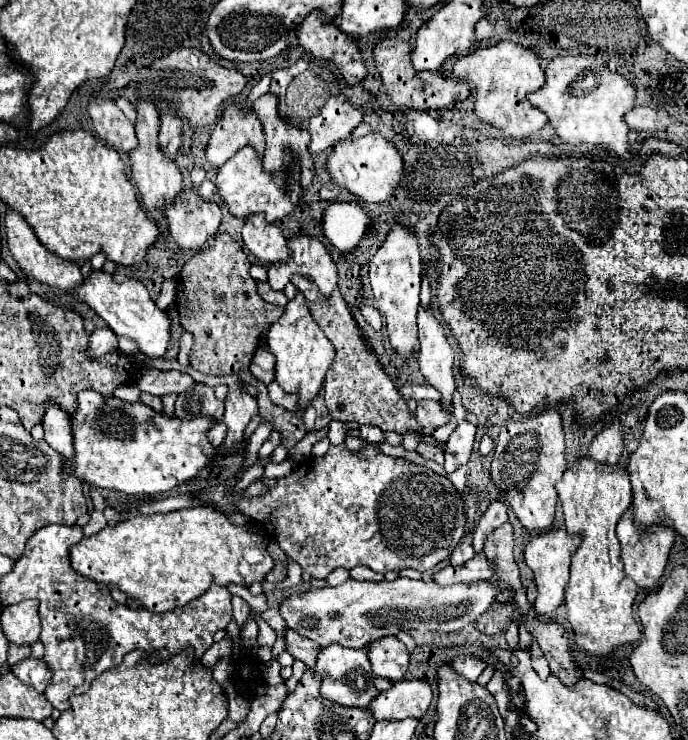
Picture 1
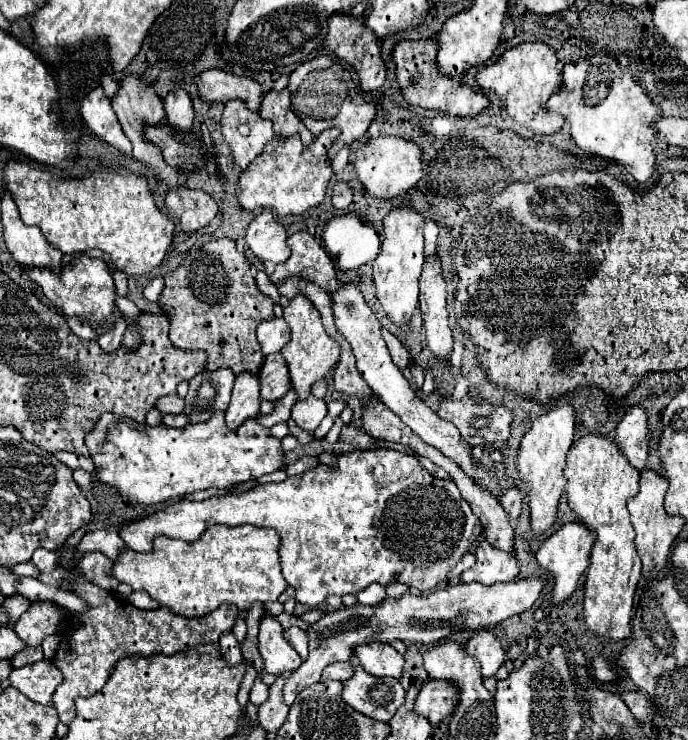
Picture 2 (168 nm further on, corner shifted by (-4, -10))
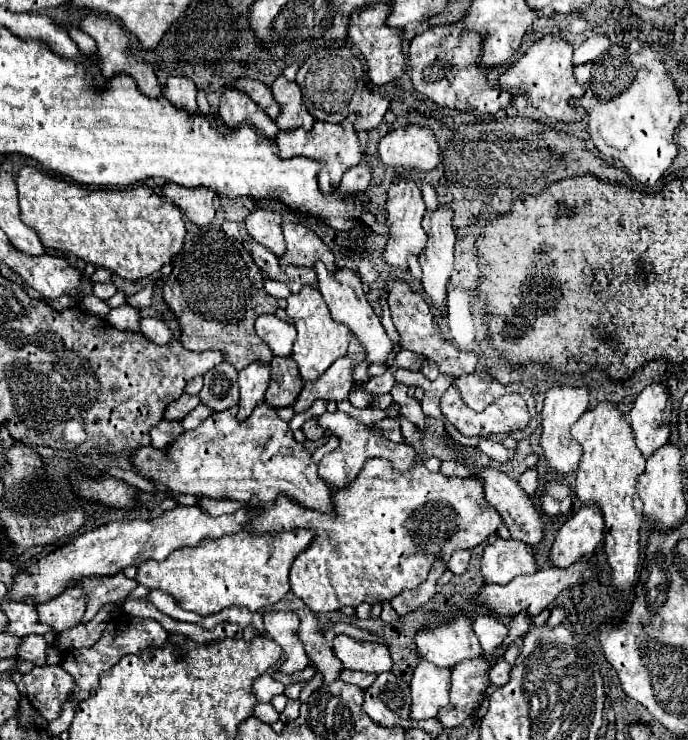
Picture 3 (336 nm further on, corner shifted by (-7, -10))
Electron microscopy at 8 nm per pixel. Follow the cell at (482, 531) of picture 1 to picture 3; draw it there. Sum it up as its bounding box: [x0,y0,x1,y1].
[519,467,539,497]

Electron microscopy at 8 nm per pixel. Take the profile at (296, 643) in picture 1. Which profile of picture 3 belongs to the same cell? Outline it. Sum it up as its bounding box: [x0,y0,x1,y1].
[341,669,377,689]

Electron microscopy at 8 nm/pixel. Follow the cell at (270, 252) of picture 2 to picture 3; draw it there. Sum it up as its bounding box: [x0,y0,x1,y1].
[245,209,285,257]

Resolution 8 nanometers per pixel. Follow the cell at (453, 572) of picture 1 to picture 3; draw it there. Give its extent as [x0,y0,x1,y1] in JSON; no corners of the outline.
[481,539,537,585]

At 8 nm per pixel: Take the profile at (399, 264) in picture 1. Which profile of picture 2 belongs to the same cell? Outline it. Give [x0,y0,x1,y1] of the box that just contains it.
[374,209,424,327]

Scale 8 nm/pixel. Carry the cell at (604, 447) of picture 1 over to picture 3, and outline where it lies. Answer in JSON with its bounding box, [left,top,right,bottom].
[629,385,671,457]

